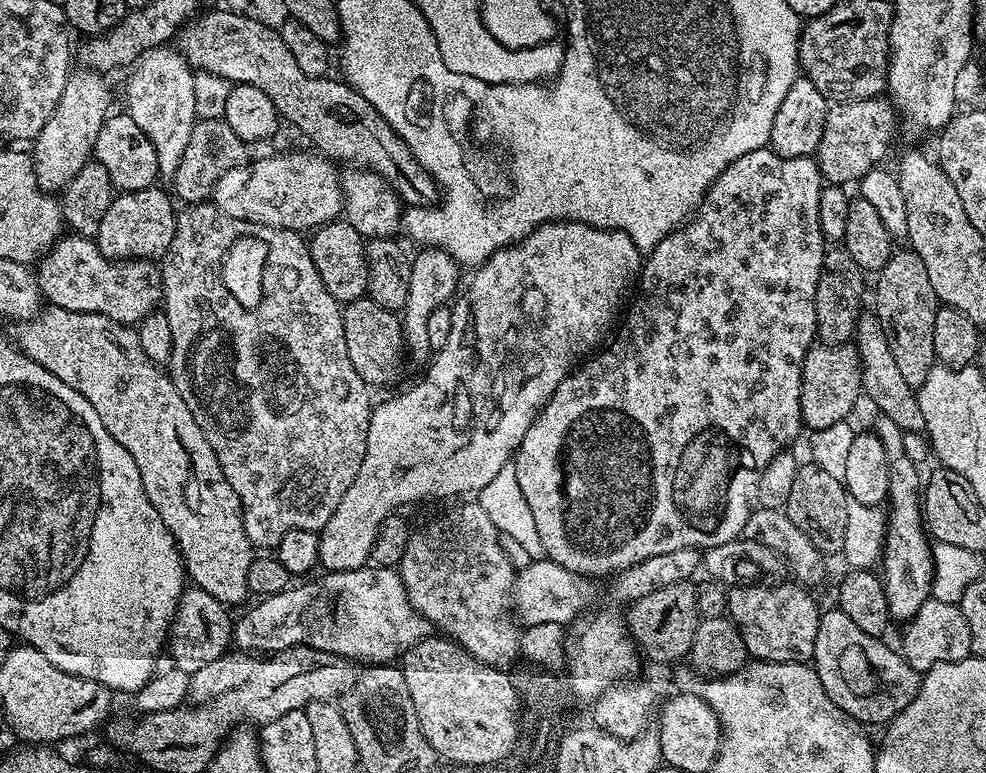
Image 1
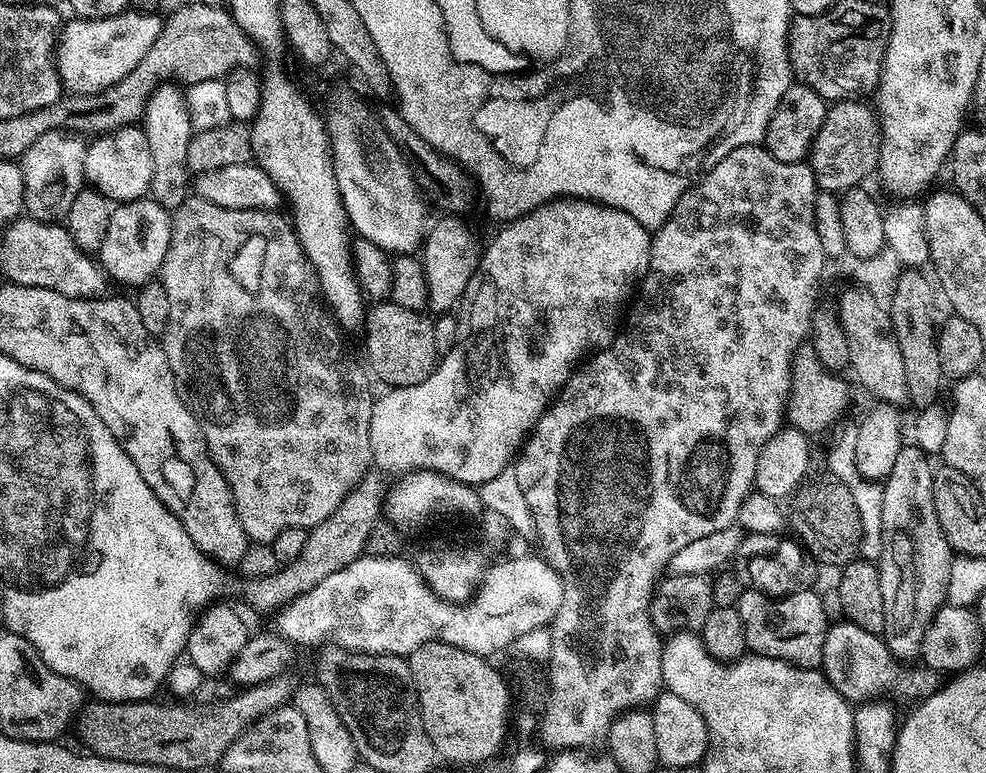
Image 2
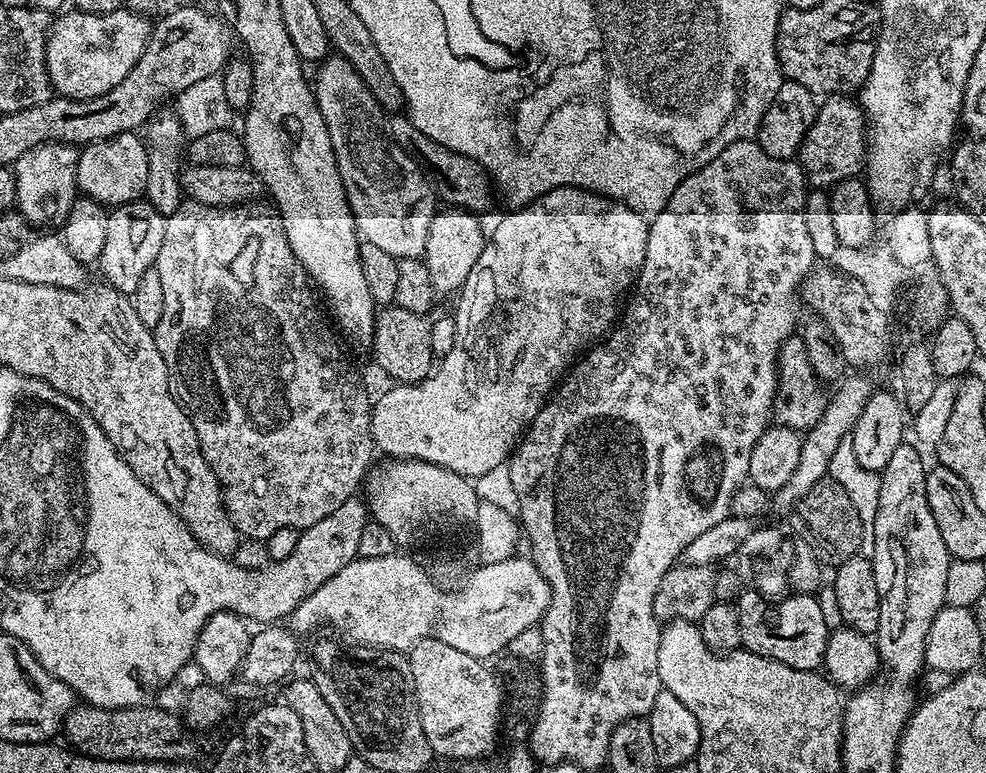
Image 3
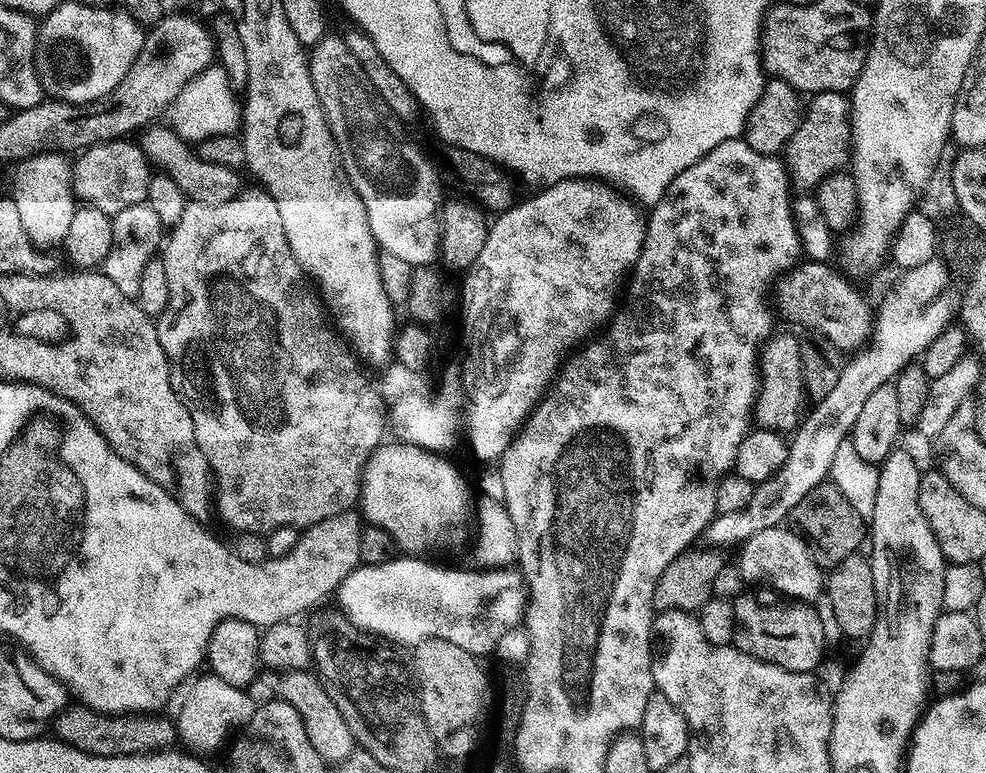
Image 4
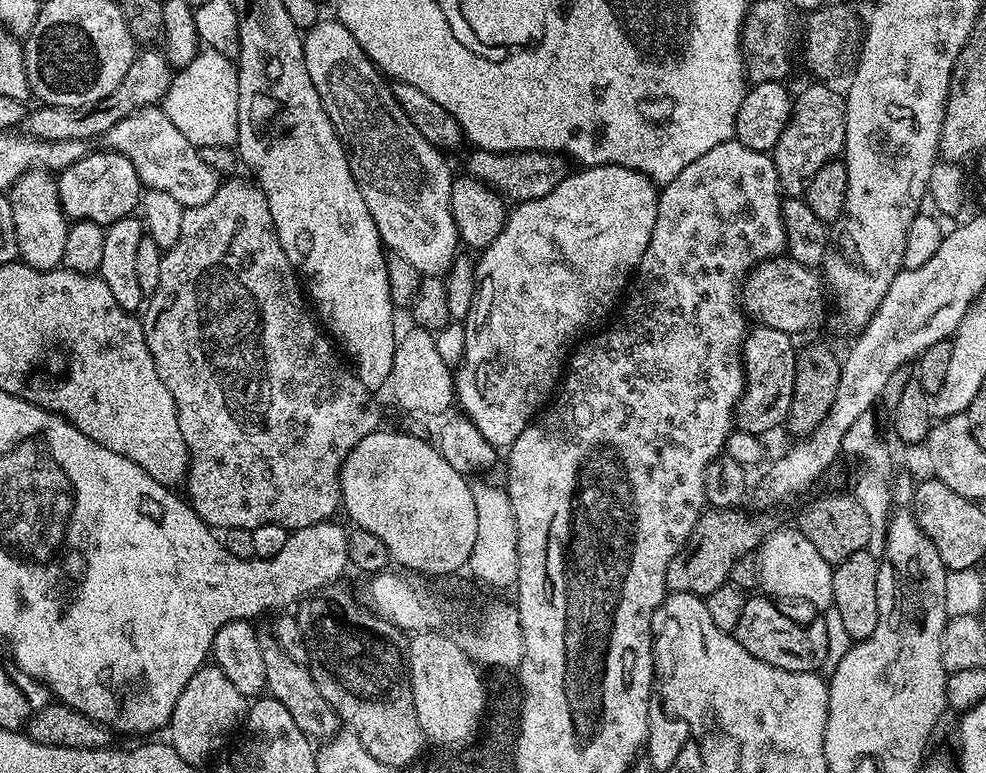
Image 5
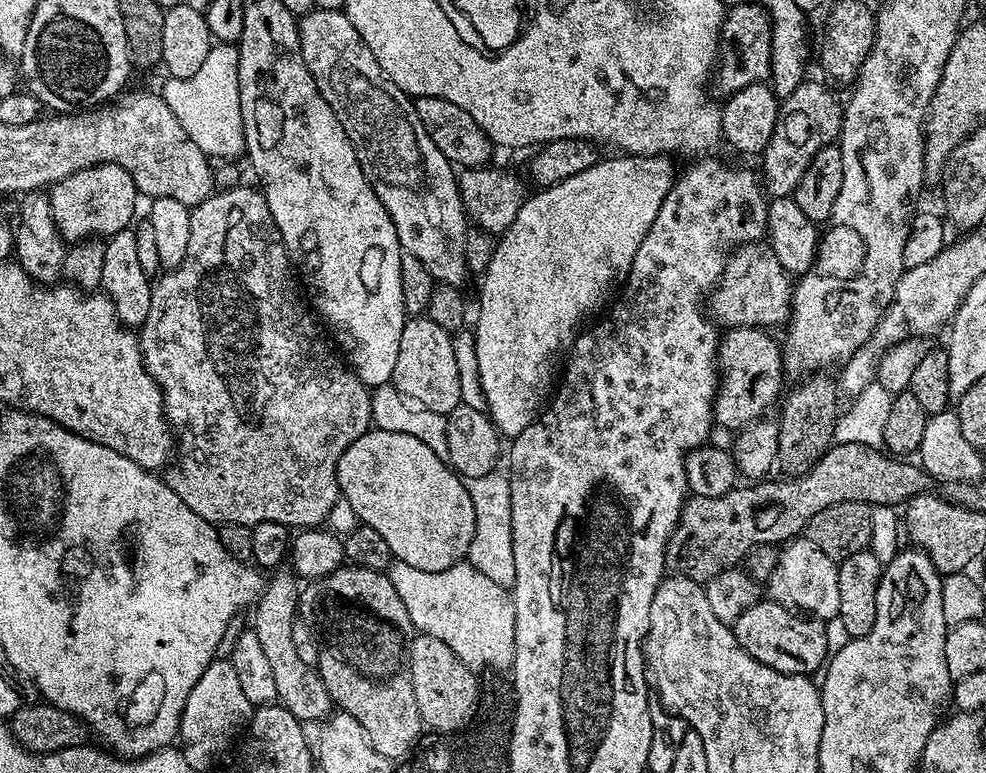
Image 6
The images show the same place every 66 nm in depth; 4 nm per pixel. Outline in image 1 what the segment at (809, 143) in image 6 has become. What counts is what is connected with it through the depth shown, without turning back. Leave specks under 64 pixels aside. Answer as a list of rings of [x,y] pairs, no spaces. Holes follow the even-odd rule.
[[[875,96],[874,98],[866,98],[865,100],[842,100],[833,103],[829,107],[828,113],[826,114],[826,126],[822,126],[822,142],[818,142],[818,150],[814,157],[817,164],[820,166],[820,175],[823,177],[828,184],[839,184],[841,186],[848,186],[848,183],[858,182],[861,180],[872,168],[883,165],[884,155],[888,152],[888,147],[892,144],[892,139],[896,136],[896,124],[898,128],[898,117],[896,115],[895,108],[892,107],[891,99],[881,98],[880,96]]]

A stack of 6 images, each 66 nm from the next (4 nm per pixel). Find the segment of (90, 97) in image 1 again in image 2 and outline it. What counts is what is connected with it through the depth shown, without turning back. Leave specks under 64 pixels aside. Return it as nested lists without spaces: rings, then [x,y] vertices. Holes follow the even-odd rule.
[[[69,130],[42,134],[30,150],[26,150],[18,161],[24,178],[24,200],[29,215],[37,220],[56,222],[67,217],[70,202],[86,186],[84,167],[88,144],[83,135]]]

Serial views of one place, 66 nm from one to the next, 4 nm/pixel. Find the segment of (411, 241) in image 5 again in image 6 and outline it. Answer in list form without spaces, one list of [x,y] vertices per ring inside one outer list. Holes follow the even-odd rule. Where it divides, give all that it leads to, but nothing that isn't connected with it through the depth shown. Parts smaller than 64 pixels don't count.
[[[317,8],[299,17],[300,49],[302,58],[326,102],[330,102],[330,110],[342,122],[342,130],[346,130],[346,138],[350,138],[350,146],[354,146],[363,176],[371,184],[376,196],[387,210],[395,225],[401,249],[416,256],[431,277],[443,284],[461,287],[468,274],[466,260],[466,224],[468,215],[462,205],[458,190],[458,174],[455,167],[430,142],[430,134],[418,122],[416,105],[389,76],[384,74],[382,66],[378,66],[378,58],[366,46],[366,42],[354,30],[354,22],[350,22],[347,11],[339,8]]]

